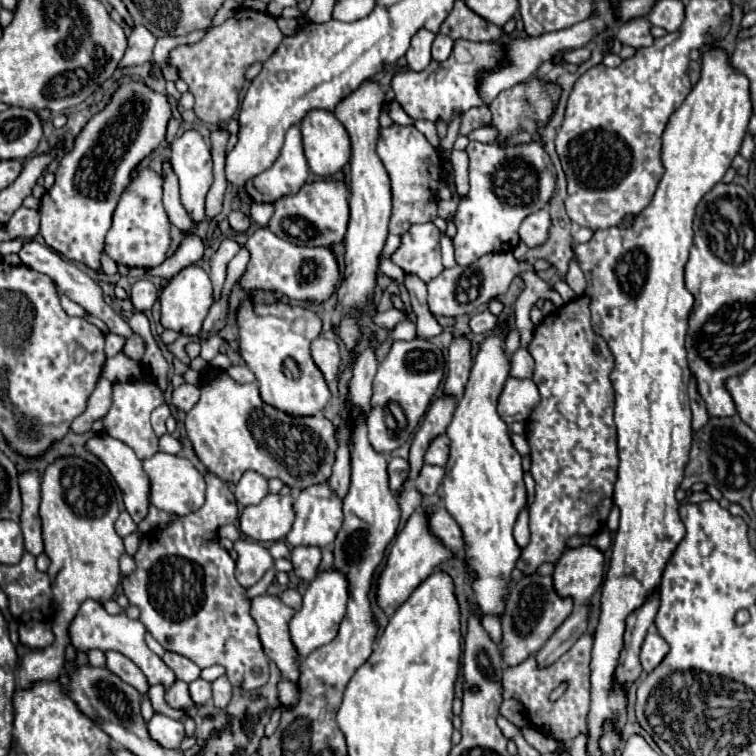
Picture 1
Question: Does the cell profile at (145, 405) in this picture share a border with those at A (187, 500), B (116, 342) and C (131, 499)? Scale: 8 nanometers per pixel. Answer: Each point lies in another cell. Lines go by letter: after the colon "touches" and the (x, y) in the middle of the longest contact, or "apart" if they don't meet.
A: touches (150, 456)
B: apart
C: touches (125, 444)

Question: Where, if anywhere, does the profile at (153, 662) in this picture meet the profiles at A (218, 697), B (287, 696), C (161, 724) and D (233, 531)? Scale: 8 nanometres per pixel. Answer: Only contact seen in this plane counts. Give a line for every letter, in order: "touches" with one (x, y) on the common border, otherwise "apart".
A: apart
B: apart
C: apart
D: apart

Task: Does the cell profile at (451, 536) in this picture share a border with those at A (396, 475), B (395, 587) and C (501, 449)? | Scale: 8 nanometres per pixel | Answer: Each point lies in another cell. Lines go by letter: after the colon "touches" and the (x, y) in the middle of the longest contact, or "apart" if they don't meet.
A: apart
B: touches (436, 536)
C: touches (457, 524)

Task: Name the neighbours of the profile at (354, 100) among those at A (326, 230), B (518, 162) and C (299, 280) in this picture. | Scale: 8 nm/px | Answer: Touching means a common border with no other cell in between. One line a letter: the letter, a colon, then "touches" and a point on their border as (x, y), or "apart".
A: touches (349, 211)
B: apart
C: touches (338, 284)

